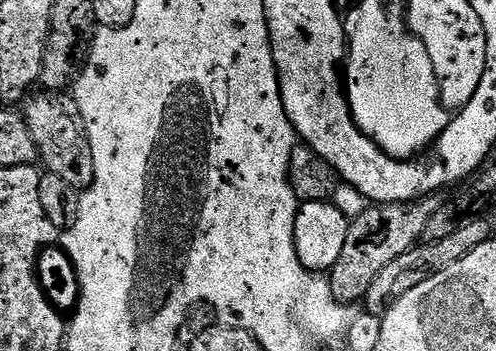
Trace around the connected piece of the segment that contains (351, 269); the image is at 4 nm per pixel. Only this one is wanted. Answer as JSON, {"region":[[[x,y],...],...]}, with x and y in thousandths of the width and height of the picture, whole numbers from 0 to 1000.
{"region":[[[885,558],[839,564],[835,575],[794,581],[748,581],[728,615],[706,624],[708,647],[696,672],[696,707],[679,729],[679,752],[663,772],[663,801],[671,843],[683,860],[730,863],[744,832],[744,809],[760,798],[760,775],[776,752],[792,752],[800,729],[825,718],[847,698],[857,638],[893,590],[895,567]]]}

